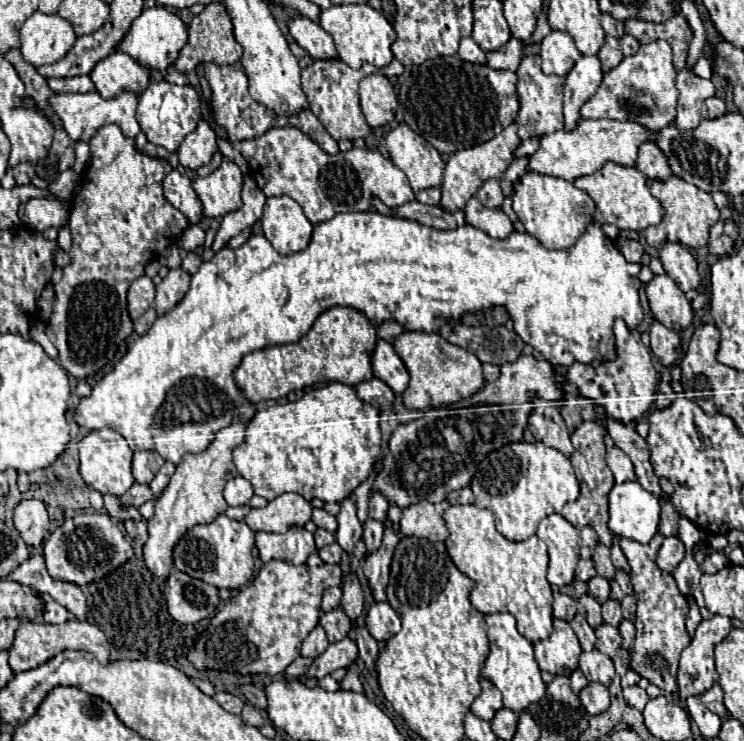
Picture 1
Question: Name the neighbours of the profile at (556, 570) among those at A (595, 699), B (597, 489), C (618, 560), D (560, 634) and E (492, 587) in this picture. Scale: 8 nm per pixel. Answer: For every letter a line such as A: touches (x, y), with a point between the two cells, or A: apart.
A: apart
B: touches (569, 522)
C: apart
D: apart
E: touches (548, 559)

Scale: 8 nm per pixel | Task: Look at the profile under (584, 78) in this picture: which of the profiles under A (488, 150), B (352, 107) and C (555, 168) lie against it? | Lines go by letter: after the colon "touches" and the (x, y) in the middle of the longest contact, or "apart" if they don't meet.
A: apart
B: apart
C: touches (572, 128)

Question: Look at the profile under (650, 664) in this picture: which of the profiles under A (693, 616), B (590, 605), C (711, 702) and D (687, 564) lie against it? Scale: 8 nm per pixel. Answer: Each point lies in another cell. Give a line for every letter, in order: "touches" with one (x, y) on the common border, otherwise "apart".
A: touches (686, 617)
B: apart
C: apart
D: touches (678, 586)

